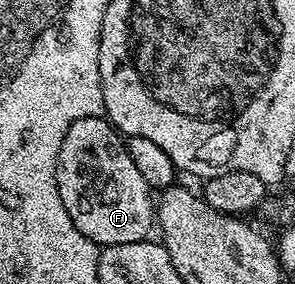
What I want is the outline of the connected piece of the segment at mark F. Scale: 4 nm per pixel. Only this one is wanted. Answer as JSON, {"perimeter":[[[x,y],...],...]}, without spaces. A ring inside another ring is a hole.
{"perimeter":[[[103,116],[81,118],[81,122],[73,122],[73,126],[69,126],[69,134],[65,134],[65,142],[61,142],[61,154],[57,158],[57,190],[61,194],[61,202],[65,202],[65,210],[69,210],[69,218],[77,226],[77,230],[81,230],[81,234],[85,234],[85,238],[89,238],[97,245],[106,246],[109,244],[124,244],[125,242],[141,242],[152,235],[151,228],[153,232],[153,221],[157,216],[156,209],[153,207],[153,189],[147,185],[145,178],[141,178],[133,158],[129,158],[129,150],[124,137],[120,135],[115,125]]]}

